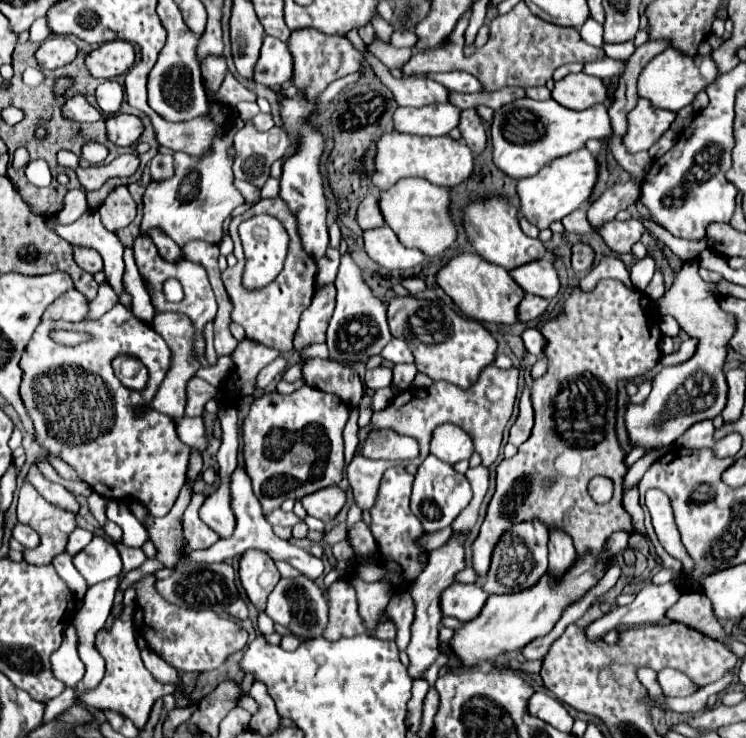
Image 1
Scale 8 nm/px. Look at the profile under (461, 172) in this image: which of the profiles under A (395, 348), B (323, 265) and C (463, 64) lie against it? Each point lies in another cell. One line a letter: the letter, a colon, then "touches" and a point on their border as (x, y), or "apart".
A: apart
B: apart
C: apart

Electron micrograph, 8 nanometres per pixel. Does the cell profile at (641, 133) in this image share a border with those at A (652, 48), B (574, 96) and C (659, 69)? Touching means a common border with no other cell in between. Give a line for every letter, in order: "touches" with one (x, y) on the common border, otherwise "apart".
A: touches (627, 115)
B: apart
C: touches (656, 107)

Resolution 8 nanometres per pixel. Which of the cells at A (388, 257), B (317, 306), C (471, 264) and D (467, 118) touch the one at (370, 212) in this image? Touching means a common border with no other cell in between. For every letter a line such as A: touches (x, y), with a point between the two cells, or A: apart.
A: touches (373, 228)
B: apart
C: apart
D: apart

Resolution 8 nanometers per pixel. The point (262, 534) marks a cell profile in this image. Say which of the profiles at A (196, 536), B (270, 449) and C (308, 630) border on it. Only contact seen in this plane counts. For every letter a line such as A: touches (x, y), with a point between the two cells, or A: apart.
A: touches (205, 548)
B: touches (253, 491)
C: touches (307, 578)

